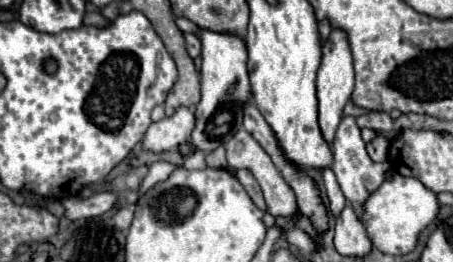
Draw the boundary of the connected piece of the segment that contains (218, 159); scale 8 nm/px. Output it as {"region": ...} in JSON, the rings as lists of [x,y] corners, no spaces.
{"region":[[[219,145],[219,147],[213,151],[213,155],[207,157],[207,165],[209,165],[209,167],[215,167],[215,169],[225,169],[225,167],[227,167],[225,147],[223,147],[223,145]]]}

